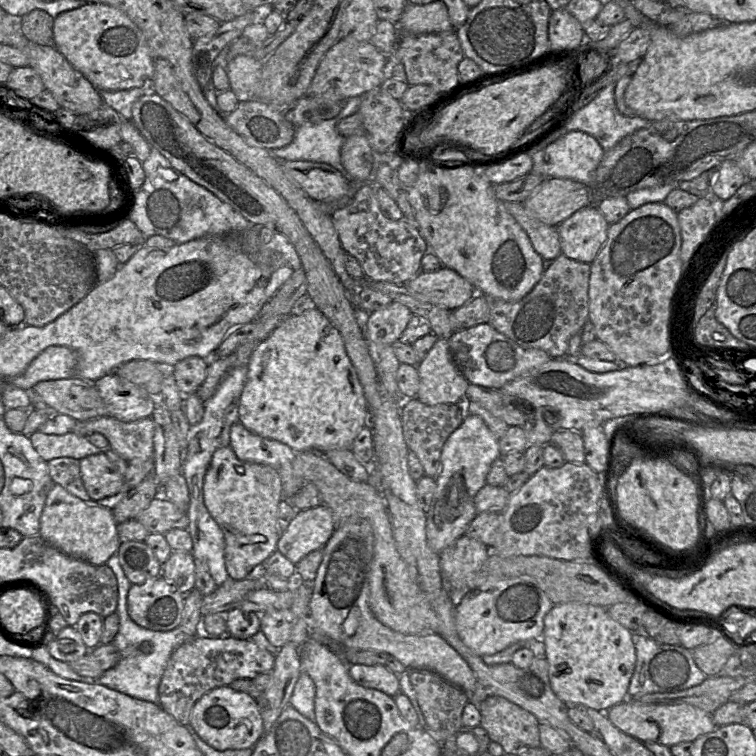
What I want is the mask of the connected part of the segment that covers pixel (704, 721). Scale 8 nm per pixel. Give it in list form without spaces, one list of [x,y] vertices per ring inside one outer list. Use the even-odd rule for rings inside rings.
[[[627,698],[605,713],[611,723],[625,734],[641,742],[654,742],[667,747],[682,742],[694,742],[700,736],[717,728],[713,722],[712,713],[707,713],[690,704],[650,704]]]

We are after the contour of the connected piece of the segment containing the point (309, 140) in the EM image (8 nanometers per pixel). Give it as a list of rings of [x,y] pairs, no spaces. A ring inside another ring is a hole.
[[[359,96],[347,99],[339,114],[319,123],[307,123],[296,126],[293,141],[282,148],[269,150],[279,161],[313,161],[326,163],[340,171],[345,177],[346,170],[341,163],[341,147],[345,139],[336,130],[339,121],[358,112]]]

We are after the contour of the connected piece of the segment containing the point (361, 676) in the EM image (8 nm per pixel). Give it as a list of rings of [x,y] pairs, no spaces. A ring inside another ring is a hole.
[[[352,664],[349,674],[359,685],[380,690],[393,698],[400,692],[399,676],[386,665]]]

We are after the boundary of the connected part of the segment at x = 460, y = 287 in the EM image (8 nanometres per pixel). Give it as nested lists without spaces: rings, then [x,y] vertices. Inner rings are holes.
[[[444,266],[434,272],[420,271],[405,285],[420,299],[449,311],[463,306],[477,294],[469,281]]]

